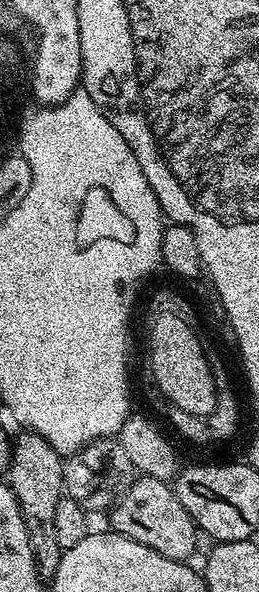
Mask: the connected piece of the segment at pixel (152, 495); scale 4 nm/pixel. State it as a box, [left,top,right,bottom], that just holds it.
[110,477,196,563]

